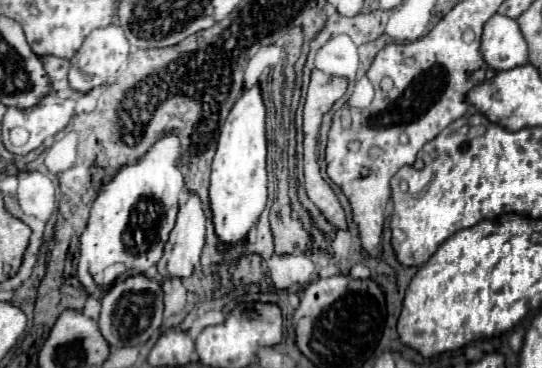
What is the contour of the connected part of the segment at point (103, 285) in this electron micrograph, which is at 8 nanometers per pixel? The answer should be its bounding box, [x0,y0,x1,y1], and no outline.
[77,134,183,298]

